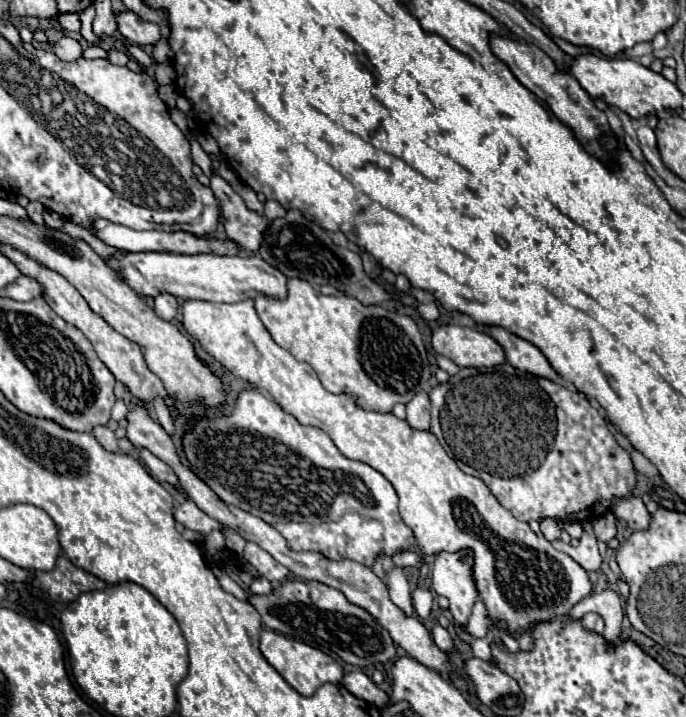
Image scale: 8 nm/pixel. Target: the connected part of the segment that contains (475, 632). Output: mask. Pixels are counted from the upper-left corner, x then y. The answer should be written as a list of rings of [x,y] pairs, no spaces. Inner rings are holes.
[[[478,600],[478,604],[474,604],[474,610],[472,610],[472,616],[468,618],[468,622],[464,624],[464,630],[466,632],[470,632],[472,636],[476,636],[476,638],[484,638],[492,628],[500,628],[502,632],[506,632],[506,634],[510,634],[510,630],[508,630],[508,626],[506,626],[506,622],[504,620],[490,620],[490,614],[488,614],[488,610],[486,610],[486,606]]]

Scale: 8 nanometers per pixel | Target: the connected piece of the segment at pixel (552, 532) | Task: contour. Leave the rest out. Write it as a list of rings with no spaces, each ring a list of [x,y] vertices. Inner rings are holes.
[[[544,518],[544,520],[540,520],[540,530],[542,530],[542,534],[552,542],[552,540],[560,538],[562,522],[560,522],[560,520],[554,520],[554,518]]]

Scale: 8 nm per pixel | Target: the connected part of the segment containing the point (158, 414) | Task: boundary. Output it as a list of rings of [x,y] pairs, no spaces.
[[[156,397],[152,402],[155,418],[158,420],[159,424],[164,428],[164,430],[169,434],[174,432],[174,423],[167,409],[164,401],[160,397]]]

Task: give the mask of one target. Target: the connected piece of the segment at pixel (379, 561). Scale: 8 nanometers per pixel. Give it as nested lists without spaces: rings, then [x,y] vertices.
[[[378,556],[378,558],[374,560],[374,564],[372,564],[374,574],[380,576],[380,578],[384,578],[384,574],[386,574],[388,570],[392,570],[392,568],[394,568],[394,562],[392,562],[390,556]]]

